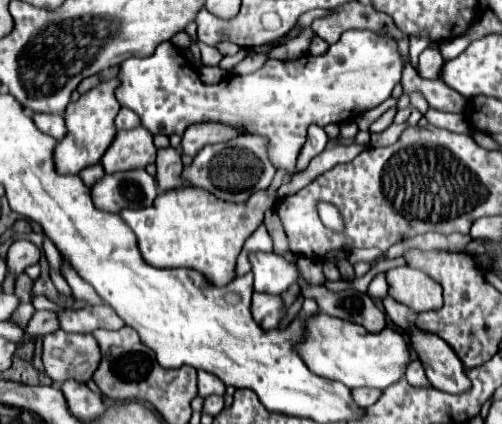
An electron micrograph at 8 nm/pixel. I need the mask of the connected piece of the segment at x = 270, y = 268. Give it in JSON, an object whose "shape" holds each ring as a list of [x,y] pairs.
{"shape":[[[253,252],[249,262],[255,274],[255,292],[283,294],[299,278],[297,266],[273,252]]]}

